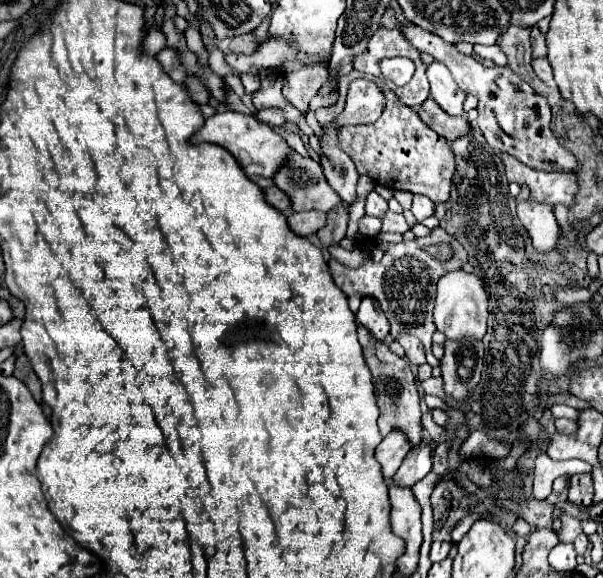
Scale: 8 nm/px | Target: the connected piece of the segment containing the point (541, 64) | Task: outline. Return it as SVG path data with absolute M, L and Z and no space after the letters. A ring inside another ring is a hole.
M533 59L533 69L535 69L535 75L541 79L541 81L553 81L553 69L551 65L547 63L547 59Z

